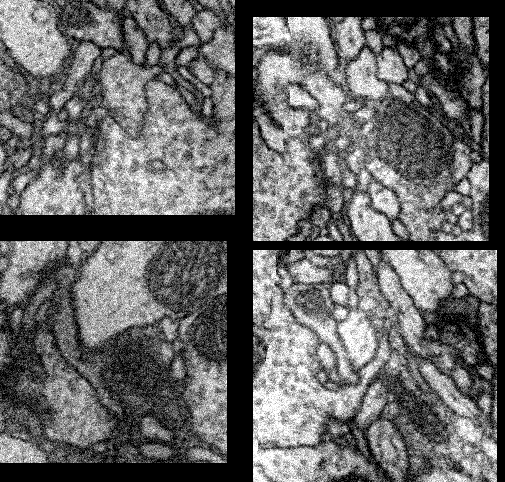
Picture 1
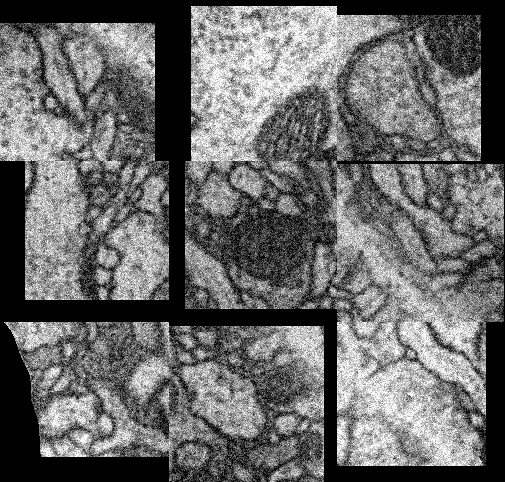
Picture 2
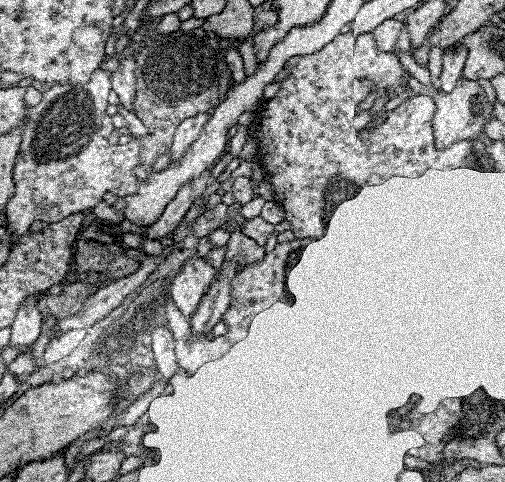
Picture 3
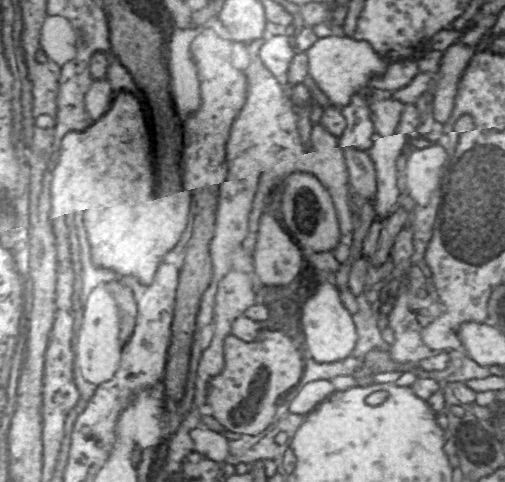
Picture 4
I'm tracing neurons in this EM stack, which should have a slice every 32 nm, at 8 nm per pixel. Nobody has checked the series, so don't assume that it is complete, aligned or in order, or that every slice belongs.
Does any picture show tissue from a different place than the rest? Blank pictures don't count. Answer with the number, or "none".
4

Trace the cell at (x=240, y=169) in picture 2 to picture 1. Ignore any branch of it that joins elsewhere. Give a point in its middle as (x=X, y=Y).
(x=390, y=64)

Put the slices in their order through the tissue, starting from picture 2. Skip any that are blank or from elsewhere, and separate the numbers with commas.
2, 3, 1

